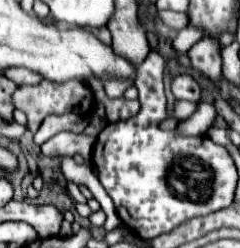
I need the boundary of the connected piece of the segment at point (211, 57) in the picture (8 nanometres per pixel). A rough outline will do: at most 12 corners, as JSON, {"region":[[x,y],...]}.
{"region":[[217,35],[189,49],[193,67],[211,81],[223,79]]}

